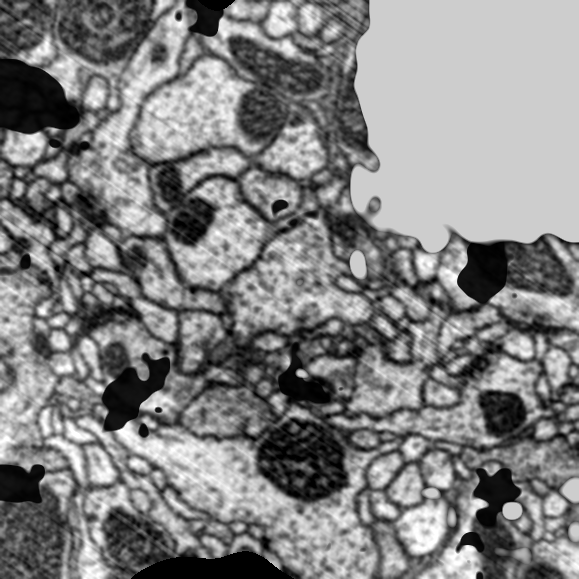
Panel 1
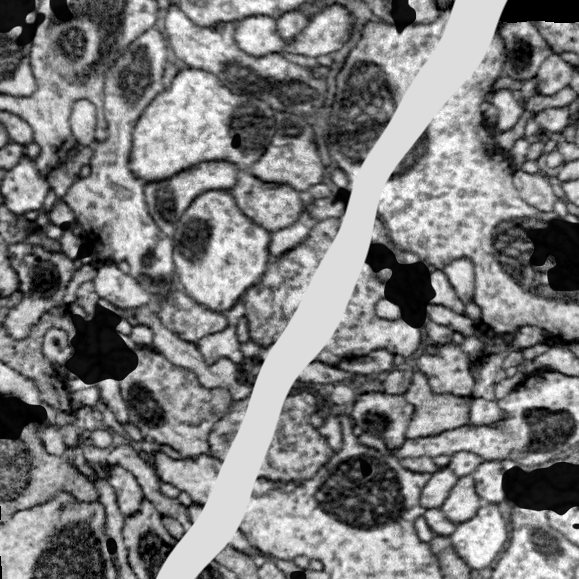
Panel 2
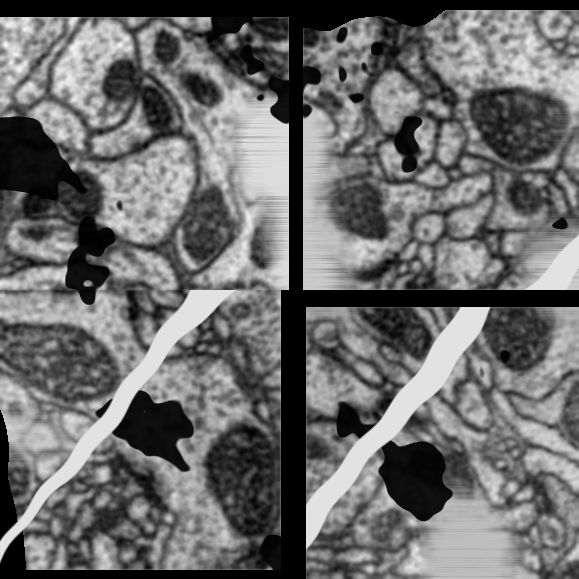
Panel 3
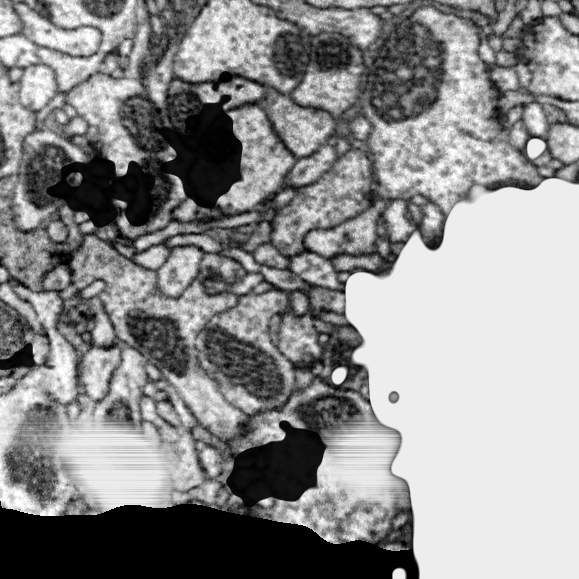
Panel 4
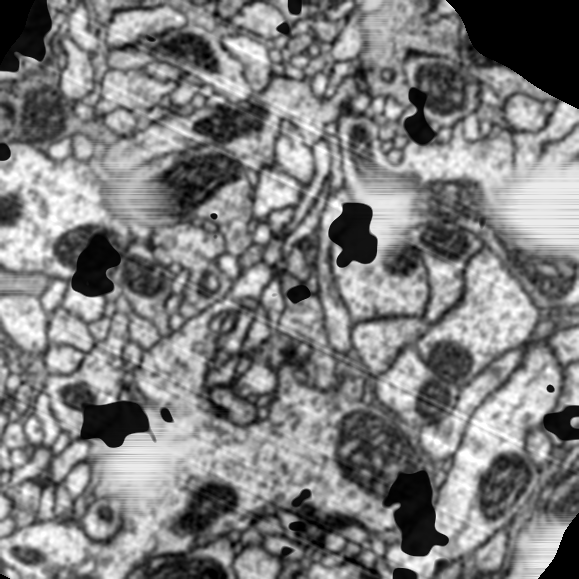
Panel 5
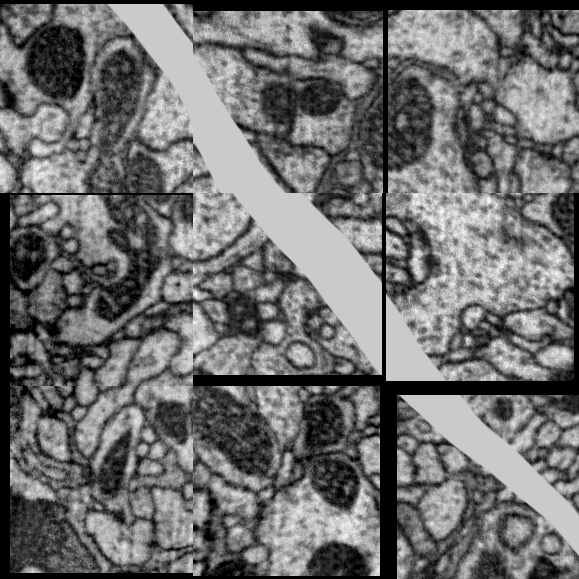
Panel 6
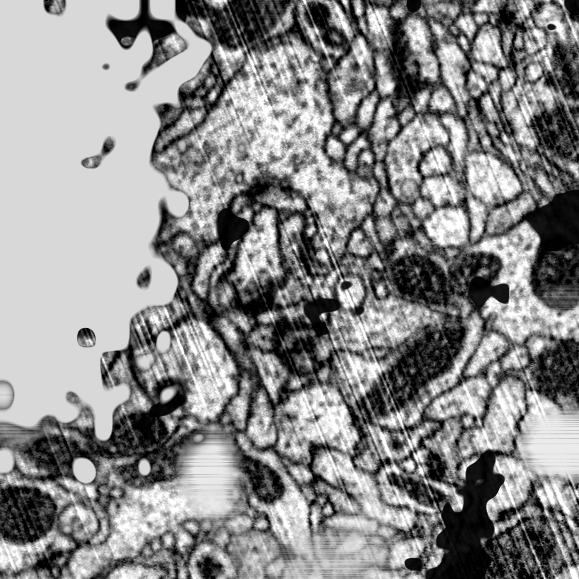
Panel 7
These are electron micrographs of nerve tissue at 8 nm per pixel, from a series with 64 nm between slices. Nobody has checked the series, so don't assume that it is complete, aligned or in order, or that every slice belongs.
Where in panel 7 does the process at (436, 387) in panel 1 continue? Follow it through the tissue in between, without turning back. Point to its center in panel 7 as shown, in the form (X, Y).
(385, 202)

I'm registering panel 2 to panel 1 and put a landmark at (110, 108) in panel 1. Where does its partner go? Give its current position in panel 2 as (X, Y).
(100, 137)

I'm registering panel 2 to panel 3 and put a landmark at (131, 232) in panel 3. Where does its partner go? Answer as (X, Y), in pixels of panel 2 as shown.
(205, 82)

